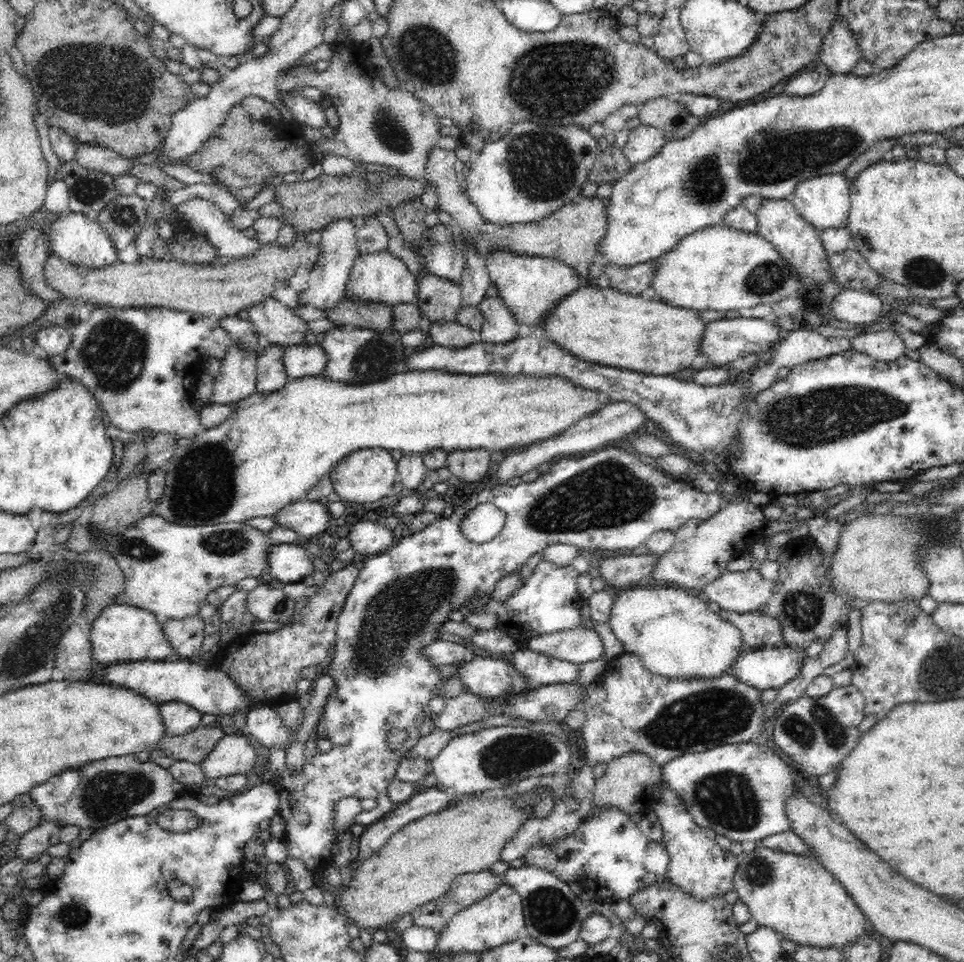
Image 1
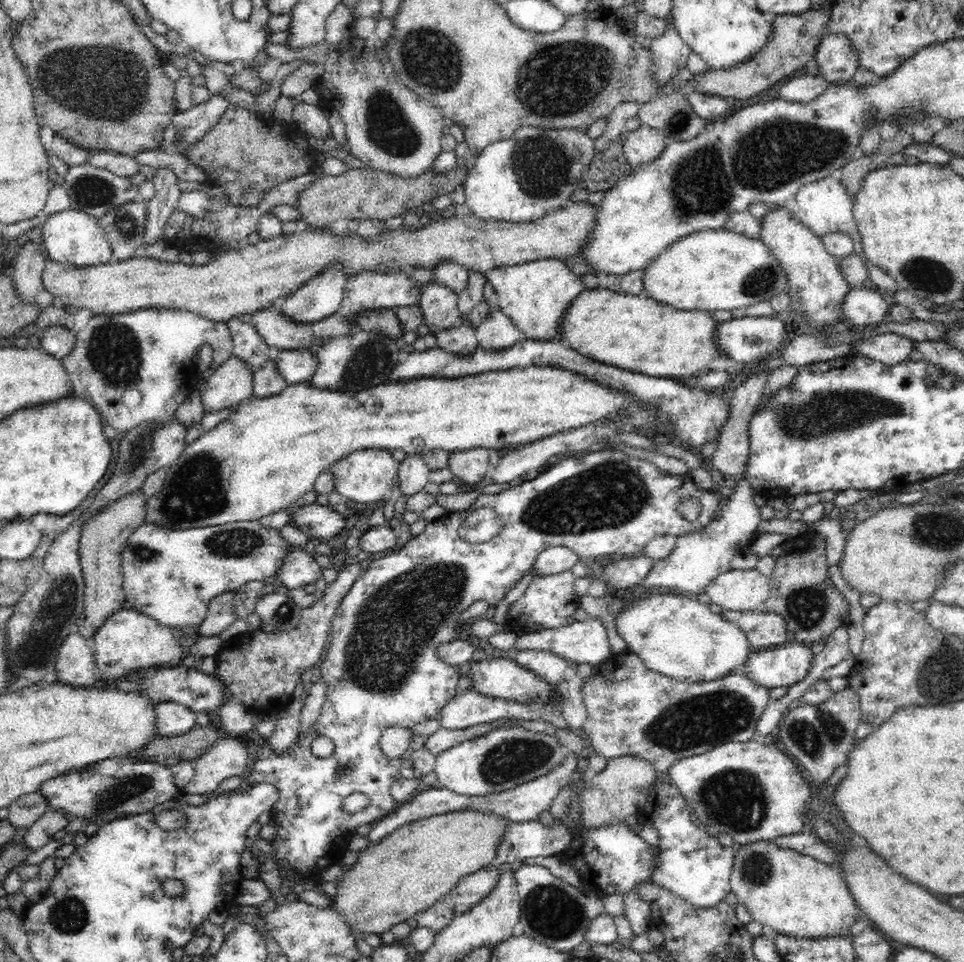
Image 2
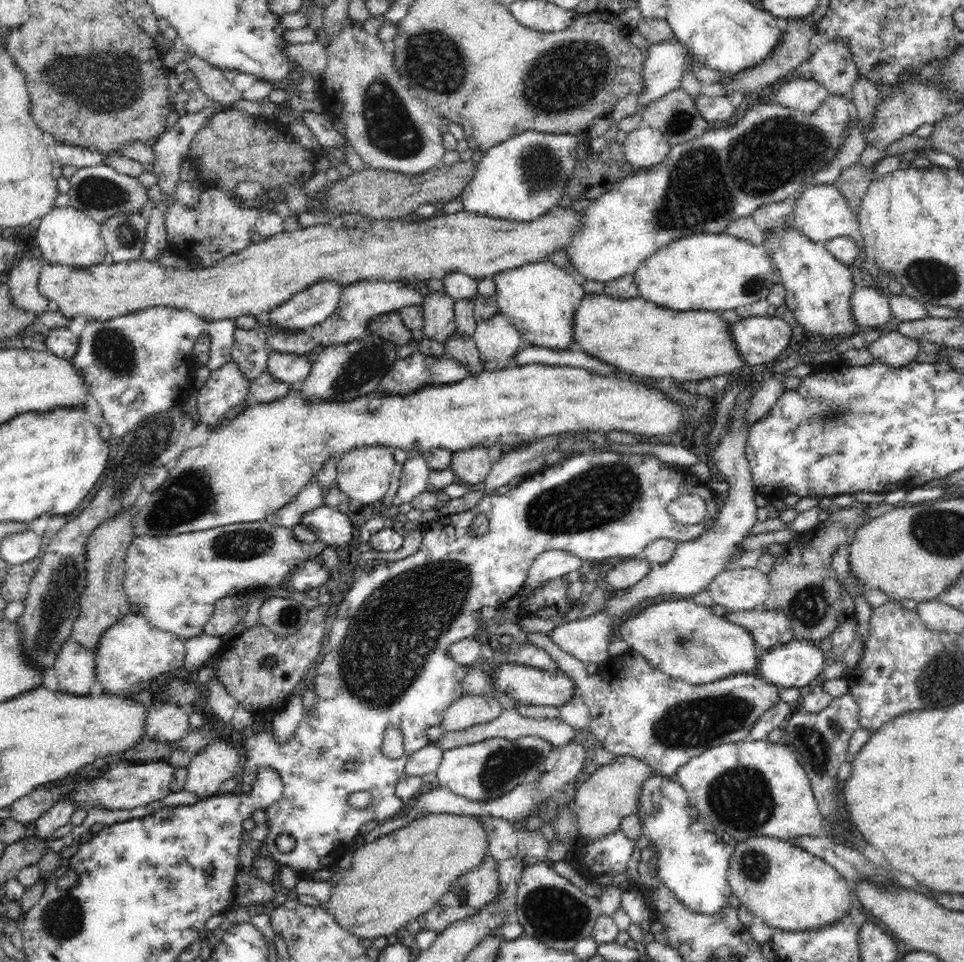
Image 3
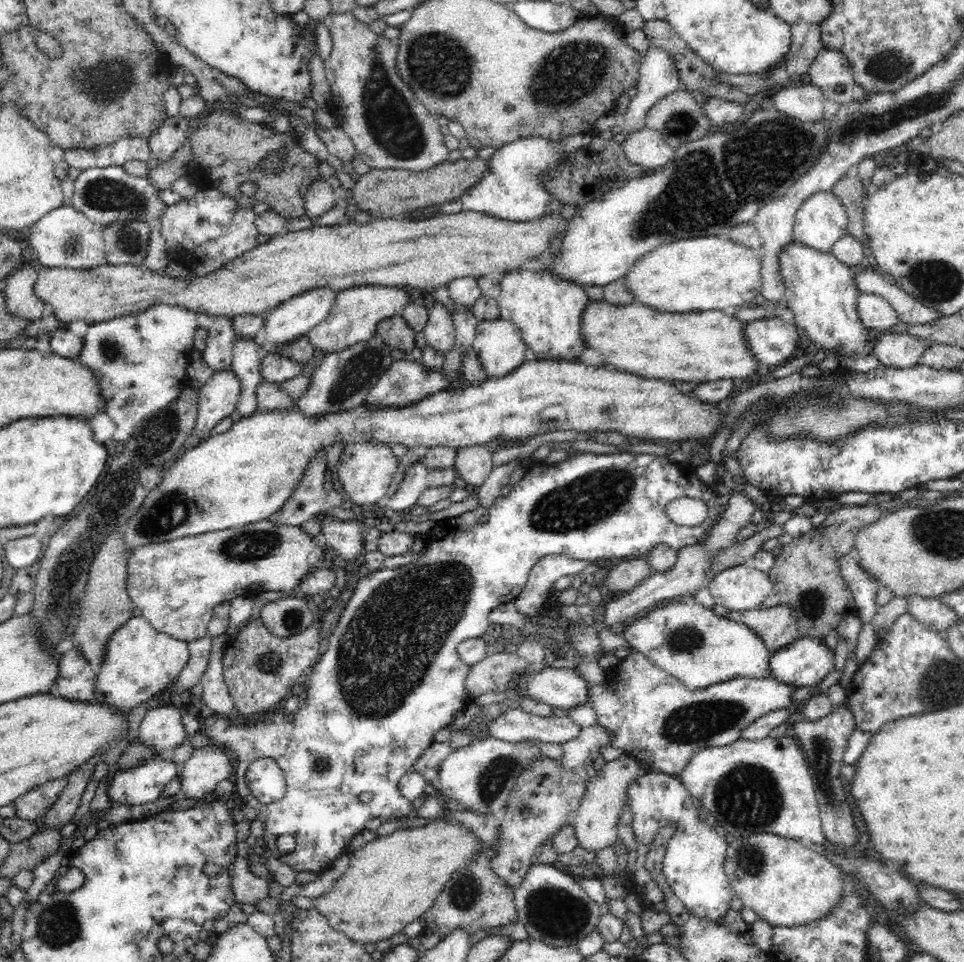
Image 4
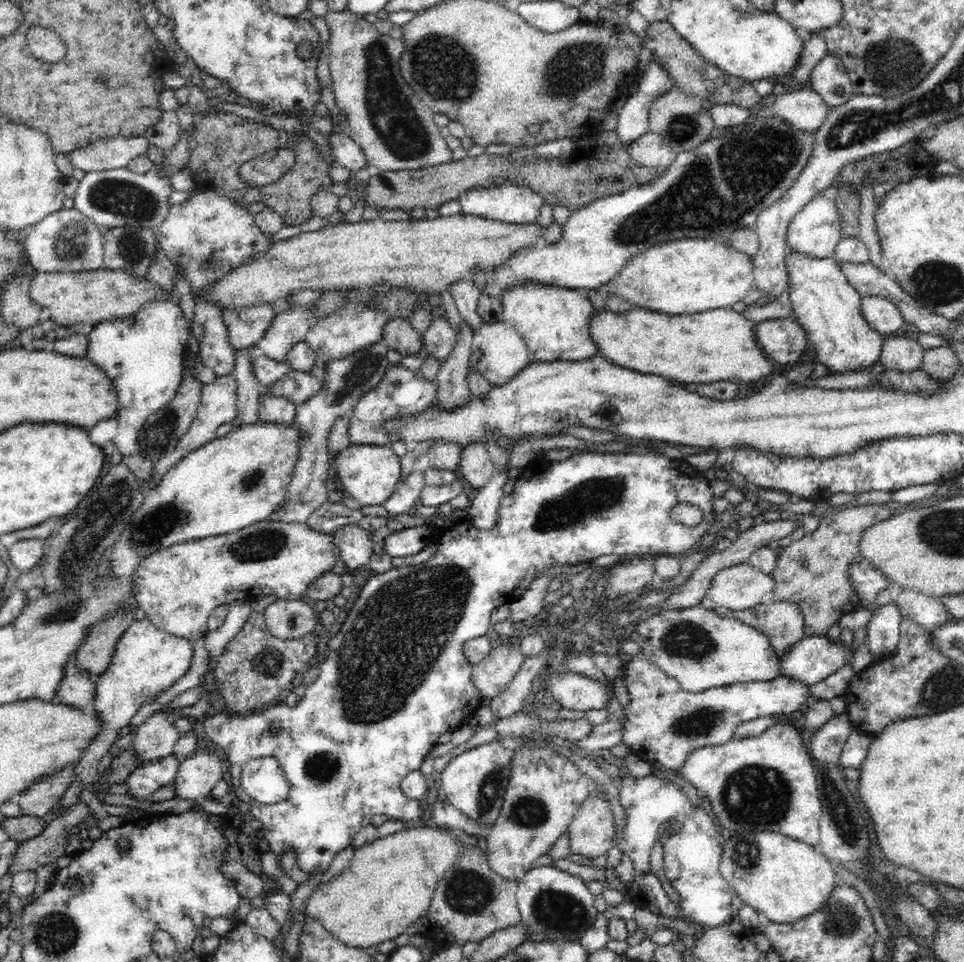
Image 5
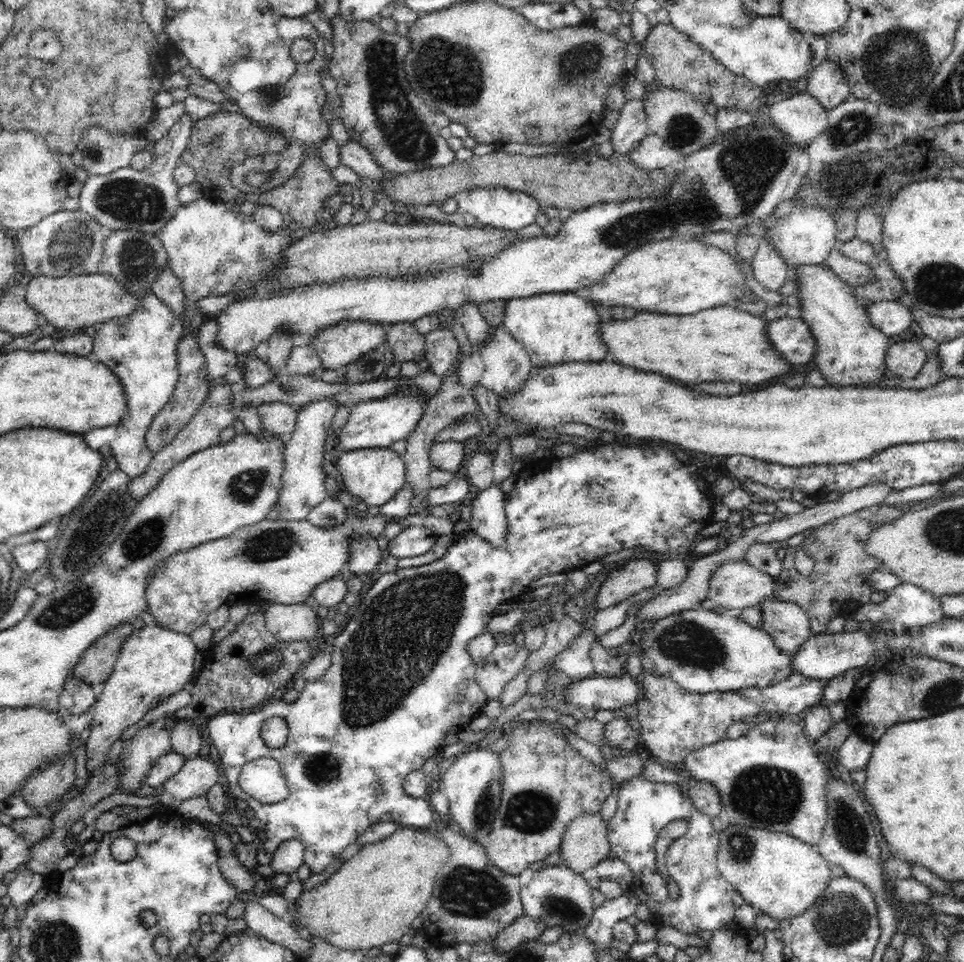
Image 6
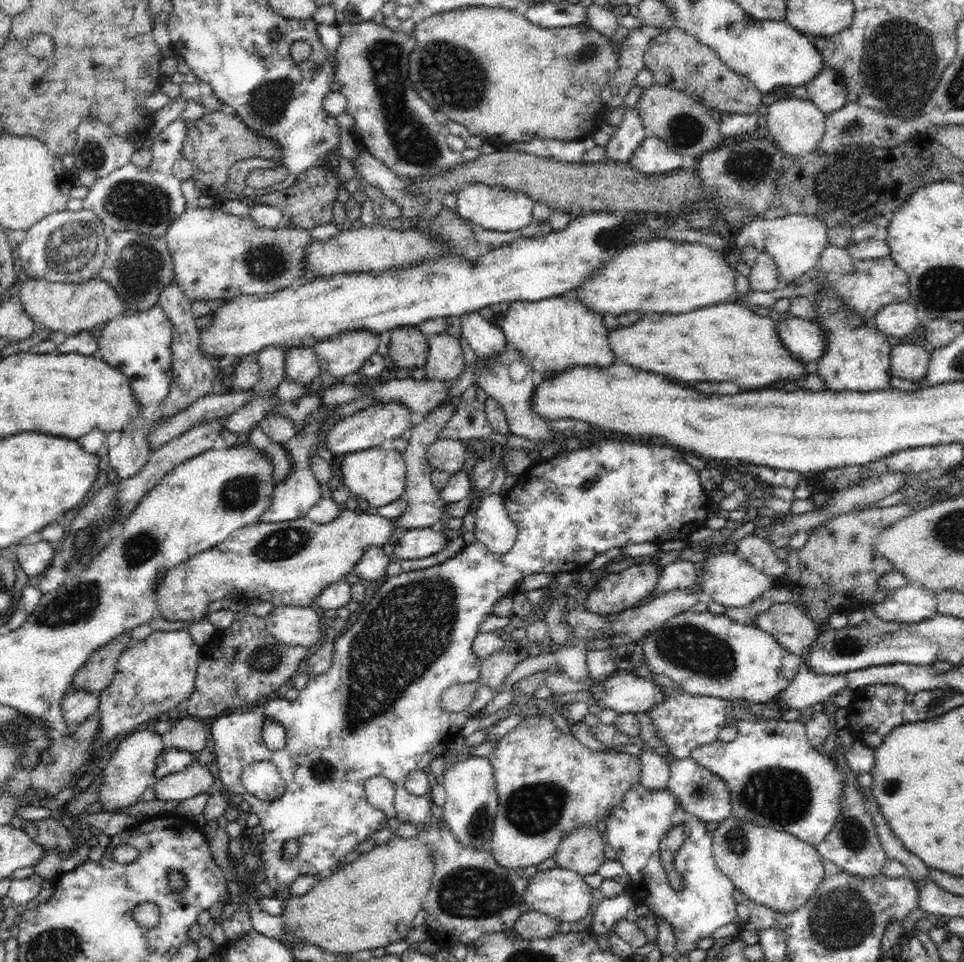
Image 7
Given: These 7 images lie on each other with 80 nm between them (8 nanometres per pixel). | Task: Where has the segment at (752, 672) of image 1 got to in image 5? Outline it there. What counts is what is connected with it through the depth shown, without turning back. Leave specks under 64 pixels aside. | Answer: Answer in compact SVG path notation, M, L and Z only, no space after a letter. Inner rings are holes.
M805 636L780 657L782 676L812 686L845 666L848 648L828 636Z

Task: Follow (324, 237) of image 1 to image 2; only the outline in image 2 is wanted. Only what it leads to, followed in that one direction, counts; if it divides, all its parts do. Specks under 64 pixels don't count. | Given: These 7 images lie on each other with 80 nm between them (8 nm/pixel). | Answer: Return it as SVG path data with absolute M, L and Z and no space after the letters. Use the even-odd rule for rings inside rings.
M332 266L294 291L279 309L292 321L302 324L332 316L340 308L347 279L342 270Z

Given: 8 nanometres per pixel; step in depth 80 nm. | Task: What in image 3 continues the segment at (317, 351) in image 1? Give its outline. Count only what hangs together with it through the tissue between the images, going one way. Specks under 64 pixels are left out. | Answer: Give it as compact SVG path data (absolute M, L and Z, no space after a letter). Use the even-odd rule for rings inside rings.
M273 350L268 356L266 369L276 379L294 386L296 382L303 381L310 374L312 366L306 355Z

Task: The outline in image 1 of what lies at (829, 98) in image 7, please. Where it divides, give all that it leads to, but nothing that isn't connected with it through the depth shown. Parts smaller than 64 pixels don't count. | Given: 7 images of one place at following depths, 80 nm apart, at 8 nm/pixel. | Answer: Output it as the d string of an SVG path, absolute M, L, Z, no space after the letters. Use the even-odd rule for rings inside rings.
M835 19L830 32L824 37L819 52L821 60L834 75L849 75L861 59L858 43L850 27Z

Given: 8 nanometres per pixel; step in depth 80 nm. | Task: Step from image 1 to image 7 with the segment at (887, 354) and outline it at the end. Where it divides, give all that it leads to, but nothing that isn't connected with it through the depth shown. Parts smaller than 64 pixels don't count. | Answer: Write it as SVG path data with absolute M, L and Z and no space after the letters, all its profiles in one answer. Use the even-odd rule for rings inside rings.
M914 344L894 345L890 351L891 375L915 381L926 374L930 355L922 346Z

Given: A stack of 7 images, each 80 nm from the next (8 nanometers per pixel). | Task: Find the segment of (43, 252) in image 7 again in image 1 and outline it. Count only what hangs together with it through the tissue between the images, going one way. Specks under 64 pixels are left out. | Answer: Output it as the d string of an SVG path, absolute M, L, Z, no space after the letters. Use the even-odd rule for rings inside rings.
M67 212L59 216L48 230L48 244L52 255L59 259L84 268L104 268L110 264L120 263L118 249L114 247L97 220L90 220L83 212Z

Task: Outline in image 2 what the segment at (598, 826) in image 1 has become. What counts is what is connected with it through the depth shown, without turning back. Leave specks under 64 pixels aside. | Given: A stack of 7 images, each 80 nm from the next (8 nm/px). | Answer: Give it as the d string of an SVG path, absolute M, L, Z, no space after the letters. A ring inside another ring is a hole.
M622 822L598 830L578 828L573 833L568 848L558 858L570 864L579 874L586 891L584 894L602 899L611 894L625 895L636 892L642 883L650 881L654 870L660 864L658 855L654 855L655 851L656 846L646 843L638 833L634 833Z

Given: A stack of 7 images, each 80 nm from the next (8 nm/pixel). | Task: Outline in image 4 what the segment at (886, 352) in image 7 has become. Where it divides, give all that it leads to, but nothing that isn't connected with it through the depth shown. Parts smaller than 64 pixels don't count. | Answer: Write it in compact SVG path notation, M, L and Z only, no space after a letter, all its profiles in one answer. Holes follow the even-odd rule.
M793 240L783 248L778 258L785 284L785 299L794 313L794 322L806 331L807 338L820 349L836 350L838 354L872 354L875 344L868 340L868 332L857 312L857 298L860 292L854 284L854 268L839 261L831 251L811 250L810 247L801 246Z

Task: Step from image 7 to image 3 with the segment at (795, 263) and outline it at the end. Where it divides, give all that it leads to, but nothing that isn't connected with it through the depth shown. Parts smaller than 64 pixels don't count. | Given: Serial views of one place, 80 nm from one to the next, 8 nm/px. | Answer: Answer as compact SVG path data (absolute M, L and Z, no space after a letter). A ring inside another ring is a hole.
M834 183L806 187L805 191L802 191L801 195L796 199L793 222L792 228L800 231L802 235L806 235L806 238L812 240L813 243L825 246L833 238L849 236L856 242L858 248L864 247L864 239L857 218L855 218L853 210L848 206L848 201L844 199L844 194L838 190Z

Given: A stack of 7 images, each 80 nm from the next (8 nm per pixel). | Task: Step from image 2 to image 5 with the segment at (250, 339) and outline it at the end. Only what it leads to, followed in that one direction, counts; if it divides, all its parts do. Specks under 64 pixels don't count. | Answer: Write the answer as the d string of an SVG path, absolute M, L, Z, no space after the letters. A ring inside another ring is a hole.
M241 348L236 351L234 377L237 382L237 417L244 424L256 424L259 418L260 394L266 390L253 373L255 348Z

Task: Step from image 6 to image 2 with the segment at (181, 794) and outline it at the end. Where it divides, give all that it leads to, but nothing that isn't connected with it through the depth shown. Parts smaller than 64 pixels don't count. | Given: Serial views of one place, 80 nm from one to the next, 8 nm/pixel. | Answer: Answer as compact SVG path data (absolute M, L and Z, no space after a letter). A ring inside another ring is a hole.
M235 736L232 738L220 737L200 758L194 762L194 778L181 790L188 794L215 794L218 790L218 784L225 778L231 776L240 776L248 770L247 764L250 764L250 754L248 748Z

